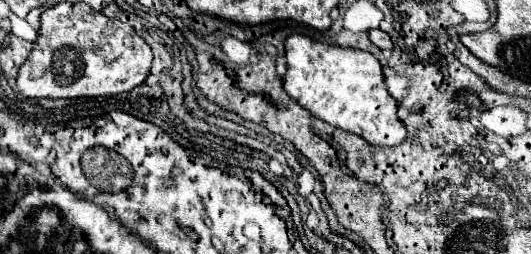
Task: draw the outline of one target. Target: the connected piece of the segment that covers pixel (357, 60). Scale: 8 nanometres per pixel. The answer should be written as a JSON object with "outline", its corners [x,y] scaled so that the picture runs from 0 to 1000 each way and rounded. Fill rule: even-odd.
{"outline":[[[546,134],[535,157],[542,276],[535,354],[584,433],[595,465],[644,512],[682,535],[697,567],[746,575],[765,543],[765,504],[750,472],[750,402],[734,378],[712,228],[689,197],[621,181],[573,134]]]}

